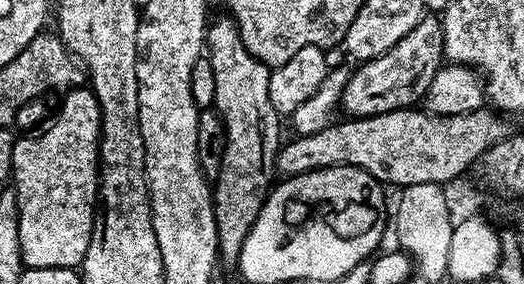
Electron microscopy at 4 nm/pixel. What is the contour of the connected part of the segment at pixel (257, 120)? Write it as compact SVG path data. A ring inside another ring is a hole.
M222 16L219 21L209 22L204 49L212 63L212 75L216 78L213 108L218 110L226 125L226 150L222 169L212 185L218 251L221 260L234 267L238 264L244 239L248 239L260 215L262 204L276 181L280 115L272 107L272 99L268 99L271 66L256 59L248 47L244 47L244 39L233 17Z

